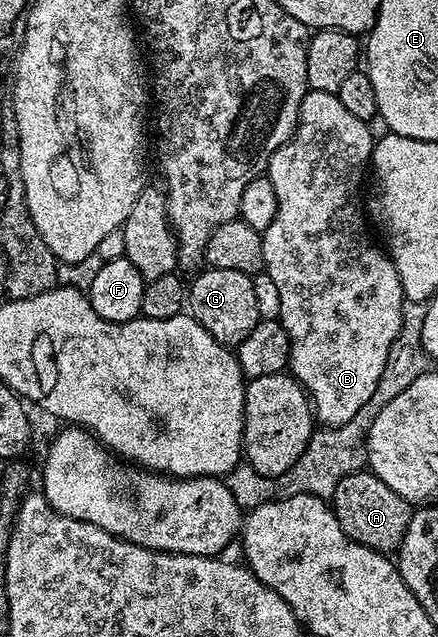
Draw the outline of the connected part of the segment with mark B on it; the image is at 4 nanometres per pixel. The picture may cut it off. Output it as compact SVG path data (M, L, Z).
M308 90L299 105L297 130L294 131L293 138L288 139L269 158L267 177L271 181L271 185L275 185L277 212L275 213L275 221L271 221L271 225L267 225L267 229L261 237L263 241L263 261L265 262L264 274L269 275L271 281L275 281L275 286L279 289L280 320L283 329L287 329L289 334L288 370L293 378L298 379L301 386L305 388L313 405L316 422L322 428L338 427L347 421L351 421L351 417L355 417L355 413L359 413L359 409L363 409L363 405L367 405L367 401L371 401L371 393L375 393L375 385L379 385L379 377L383 377L383 369L387 365L391 345L395 341L395 337L399 337L401 309L407 302L403 293L403 285L399 281L399 273L395 269L392 259L380 246L377 246L378 248L372 247L365 240L369 235L370 228L367 226L367 219L363 214L363 195L362 192L361 195L357 192L357 186L361 182L363 182L362 184L366 182L367 168L370 166L373 154L375 135L372 135L369 130L371 130L370 124L359 121L359 117L351 117L350 111L343 106L343 101L339 101L336 93Z

